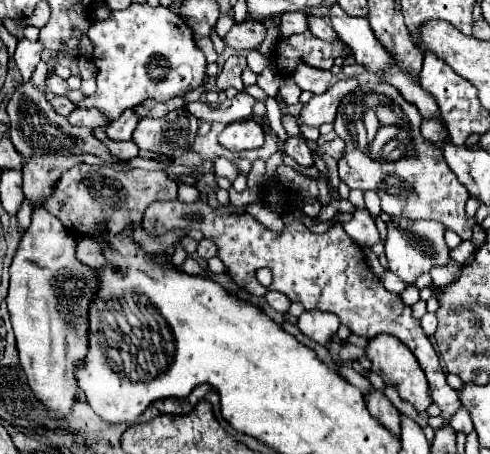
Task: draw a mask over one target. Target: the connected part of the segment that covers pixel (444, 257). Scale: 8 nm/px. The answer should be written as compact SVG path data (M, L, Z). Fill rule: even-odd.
M392 217L386 235L388 269L396 273L404 283L414 283L422 273L430 273L432 267L442 267L450 261L450 249L446 245L446 227L438 221L414 221L408 217Z

